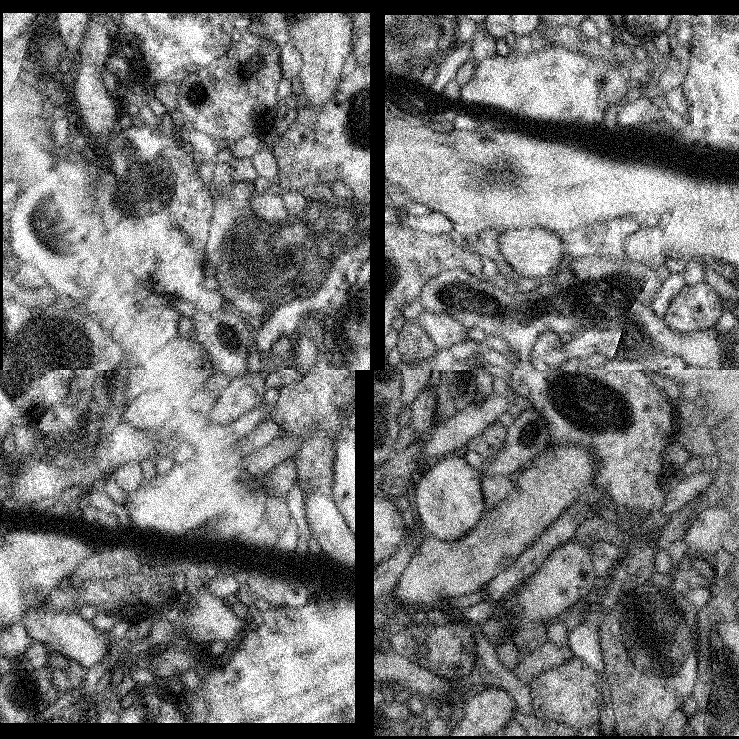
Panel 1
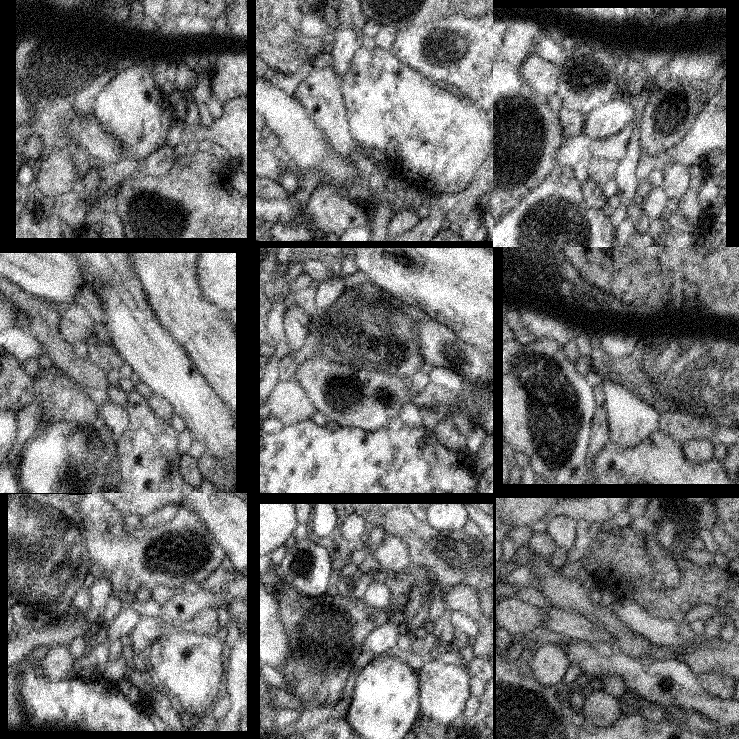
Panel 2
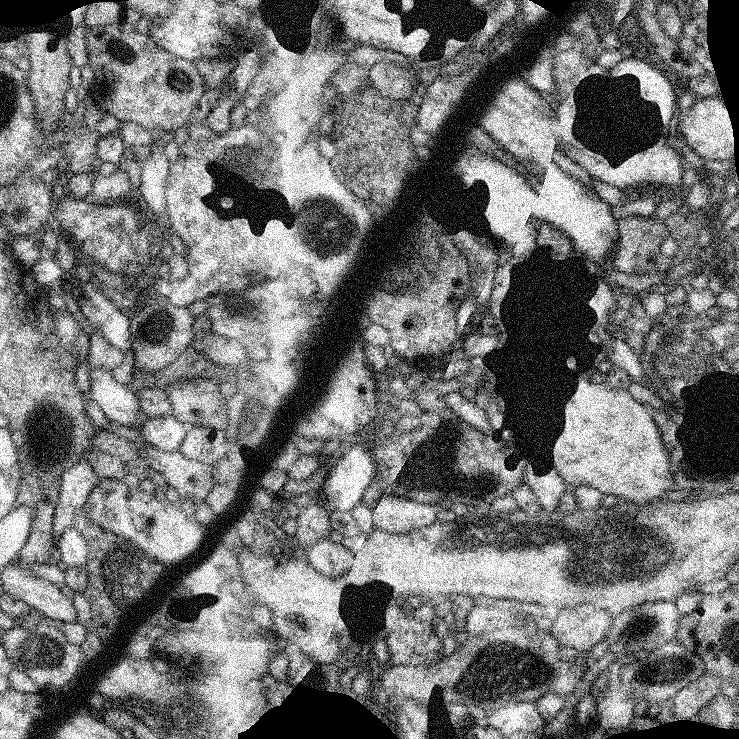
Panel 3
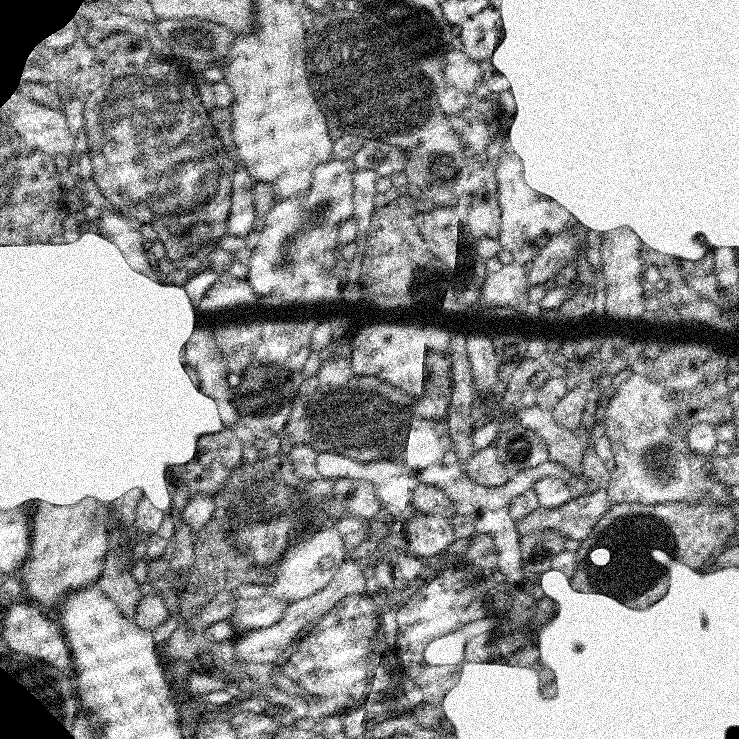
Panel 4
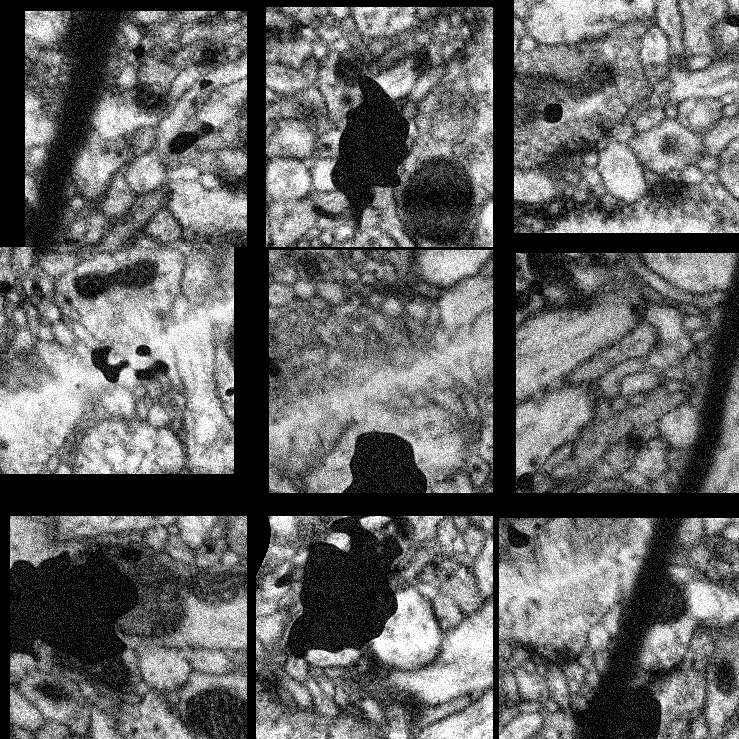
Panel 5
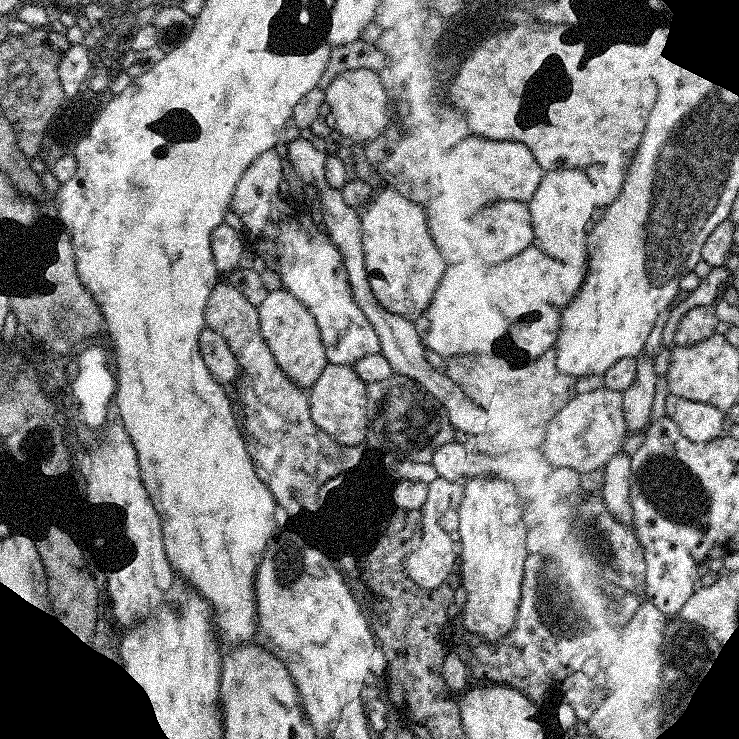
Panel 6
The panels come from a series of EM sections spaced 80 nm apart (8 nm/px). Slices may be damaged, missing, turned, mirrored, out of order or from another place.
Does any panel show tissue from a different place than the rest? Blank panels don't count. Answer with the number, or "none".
6

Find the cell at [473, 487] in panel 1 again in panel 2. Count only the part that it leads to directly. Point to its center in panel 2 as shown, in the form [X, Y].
[386, 703]

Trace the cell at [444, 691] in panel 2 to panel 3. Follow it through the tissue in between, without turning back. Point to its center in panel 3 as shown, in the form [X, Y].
[710, 128]

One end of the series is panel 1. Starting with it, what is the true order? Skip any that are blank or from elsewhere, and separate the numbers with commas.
1, 3, 5, 4, 2

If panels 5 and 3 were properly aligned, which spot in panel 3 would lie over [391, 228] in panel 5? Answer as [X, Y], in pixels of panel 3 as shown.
[88, 473]

